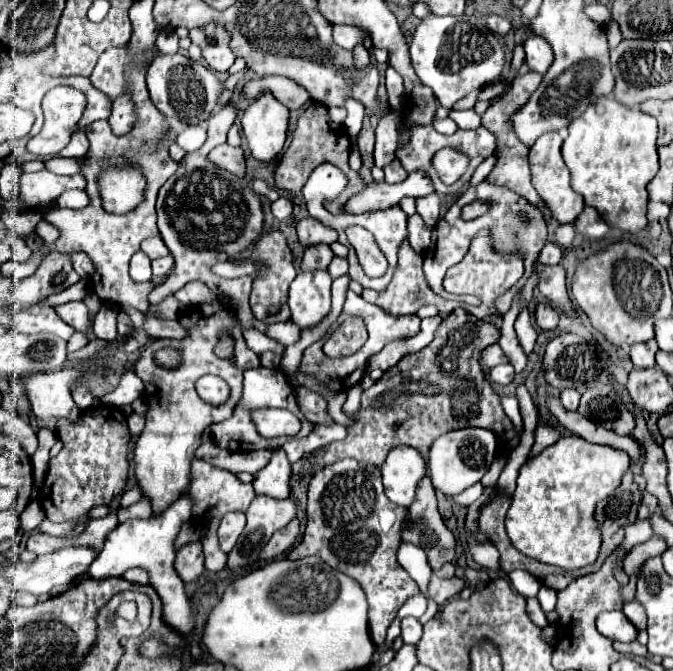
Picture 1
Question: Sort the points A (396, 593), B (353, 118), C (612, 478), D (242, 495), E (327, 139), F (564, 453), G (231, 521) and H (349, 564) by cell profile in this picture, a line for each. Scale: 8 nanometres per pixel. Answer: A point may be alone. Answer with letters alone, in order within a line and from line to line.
A H
B
C F
D
E
G

